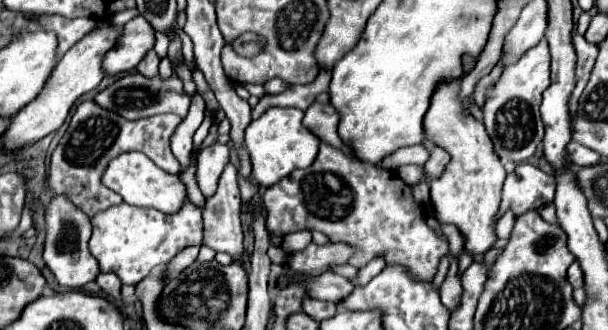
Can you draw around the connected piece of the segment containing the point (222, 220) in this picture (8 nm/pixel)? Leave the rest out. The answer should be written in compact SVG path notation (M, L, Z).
M234 164L226 166L226 170L220 176L218 182L218 190L214 196L206 198L204 204L204 238L202 244L210 246L216 252L228 252L230 256L234 256L236 262L240 260L240 252L242 252L242 226L240 226L240 190L238 190L238 180L236 180L236 168Z

